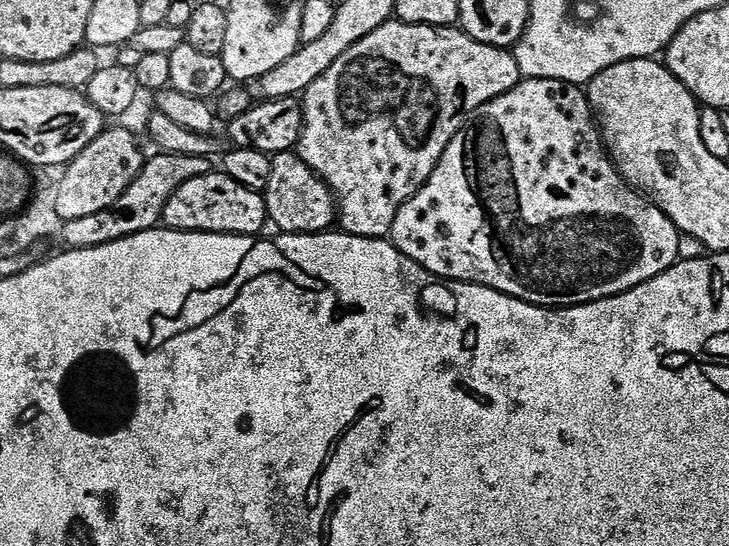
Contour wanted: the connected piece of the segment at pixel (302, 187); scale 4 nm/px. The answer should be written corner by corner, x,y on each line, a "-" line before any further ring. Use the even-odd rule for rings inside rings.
295,151
277,152
272,156
270,186
263,193
268,203
268,219
284,234
315,234
329,231
338,216
338,205
331,188

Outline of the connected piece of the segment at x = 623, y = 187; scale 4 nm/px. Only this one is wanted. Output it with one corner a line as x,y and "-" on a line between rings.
527,78
521,79
506,94
483,104
472,115
464,129
450,142
450,146
446,146
446,154
442,154
434,174
430,174
418,194
410,197
398,210
392,223
390,239
403,256
421,264
432,276
458,284
481,284
527,304
536,304
539,308
573,308
629,292
634,290
634,286
642,286
642,282
650,282
650,278
658,278
658,274
662,274
682,256
682,234
674,222
670,222
670,218
657,204
631,188
620,177
620,171
604,147
604,138
592,115
592,108
588,105
587,91
579,84
567,84
561,80

